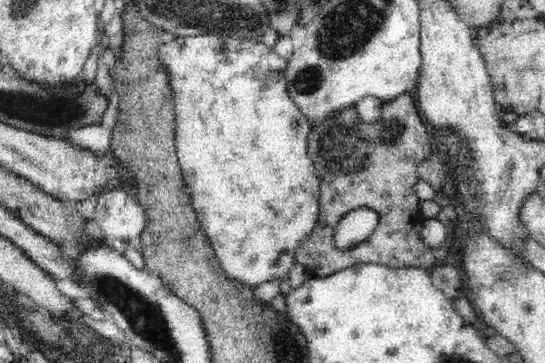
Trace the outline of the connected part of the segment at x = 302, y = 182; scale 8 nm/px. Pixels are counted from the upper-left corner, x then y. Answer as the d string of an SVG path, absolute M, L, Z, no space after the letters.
M201 34L196 36L176 36L165 40L157 46L158 60L161 61L169 78L169 87L174 101L174 116L176 117L176 152L187 184L188 195L196 209L197 219L212 243L220 266L229 278L240 281L241 284L255 287L270 278L288 279L293 264L296 263L295 252L298 245L314 228L318 216L318 197L321 191L319 180L313 171L313 161L308 156L308 135L311 122L293 102L288 92L288 81L285 79L285 69L288 61L281 58L274 49L269 49L261 41L245 38L229 37L220 34Z

